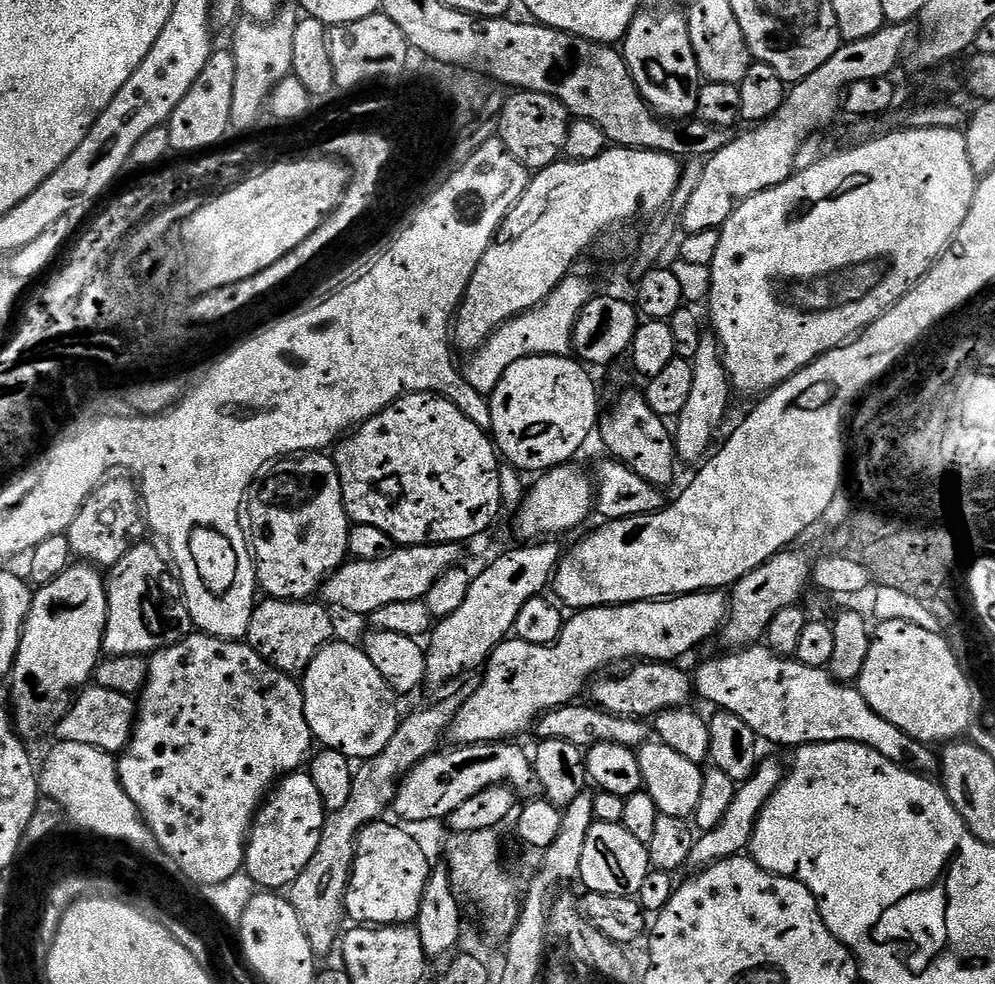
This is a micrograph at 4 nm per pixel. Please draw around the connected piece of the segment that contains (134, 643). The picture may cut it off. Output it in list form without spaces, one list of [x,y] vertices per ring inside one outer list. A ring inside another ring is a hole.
[[[137,542],[107,573],[108,613],[104,652],[108,656],[147,657],[193,635],[194,625],[188,601],[184,599],[184,588],[177,573],[170,570],[165,553],[161,552],[152,544]]]

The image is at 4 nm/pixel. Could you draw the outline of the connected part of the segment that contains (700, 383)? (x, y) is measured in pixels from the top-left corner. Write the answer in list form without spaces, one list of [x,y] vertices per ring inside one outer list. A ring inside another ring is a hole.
[[[704,335],[701,345],[698,346],[698,354],[694,354],[690,363],[694,370],[694,382],[690,389],[690,399],[686,401],[686,406],[682,406],[680,415],[675,417],[674,439],[677,457],[683,463],[685,460],[686,463],[696,466],[713,451],[717,443],[716,431],[724,424],[724,415],[728,412],[728,399],[734,396],[734,389],[728,382],[728,371],[724,369],[720,341],[715,335]]]

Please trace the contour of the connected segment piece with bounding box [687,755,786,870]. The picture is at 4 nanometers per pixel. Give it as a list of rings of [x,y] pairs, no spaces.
[[[765,755],[756,765],[756,773],[737,787],[734,802],[730,802],[722,822],[718,822],[718,826],[714,826],[714,830],[700,832],[697,835],[694,850],[690,850],[687,867],[692,870],[708,868],[720,860],[728,860],[732,856],[741,855],[751,845],[752,835],[756,829],[756,819],[760,816],[760,811],[764,809],[769,798],[774,795],[776,787],[783,782],[785,775],[785,765],[780,765],[779,758]]]

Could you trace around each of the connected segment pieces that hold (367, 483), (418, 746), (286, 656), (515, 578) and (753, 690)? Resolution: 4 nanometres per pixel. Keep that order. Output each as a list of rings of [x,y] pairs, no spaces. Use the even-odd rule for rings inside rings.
[[[409,392],[408,395],[400,397],[391,408],[383,408],[376,416],[365,420],[351,434],[345,435],[335,445],[334,459],[336,468],[340,471],[340,485],[342,486],[342,498],[344,508],[348,511],[349,521],[358,524],[369,524],[378,526],[397,545],[411,546],[414,544],[460,544],[464,540],[472,540],[480,536],[496,520],[496,515],[502,509],[500,498],[500,470],[502,467],[501,457],[498,449],[489,433],[483,428],[474,426],[454,402],[450,402],[444,396],[437,396],[434,392]]]
[[[444,700],[441,704],[432,704],[429,708],[420,708],[417,712],[410,713],[409,716],[407,713],[401,719],[398,730],[394,730],[394,738],[390,738],[390,742],[386,742],[386,750],[382,750],[382,754],[378,754],[374,758],[363,761],[353,771],[350,798],[342,806],[342,810],[334,810],[325,815],[322,838],[318,842],[318,850],[314,850],[314,858],[310,858],[310,862],[306,862],[306,870],[302,870],[302,874],[298,874],[298,878],[294,878],[294,882],[289,884],[286,889],[290,906],[294,906],[294,914],[298,914],[298,922],[302,922],[302,930],[306,930],[306,939],[309,940],[310,946],[316,952],[317,957],[324,958],[324,955],[335,944],[337,947],[342,936],[340,923],[345,923],[346,920],[344,891],[348,888],[348,879],[352,877],[352,863],[356,857],[358,833],[367,824],[377,823],[383,817],[380,815],[383,814],[384,807],[387,804],[389,807],[400,781],[410,774],[410,770],[414,770],[414,766],[421,764],[426,757],[432,755],[441,747],[440,735],[443,732],[445,735],[446,729],[452,723],[452,717],[456,714],[457,707],[457,701]]]
[[[264,598],[252,610],[246,643],[266,662],[274,665],[278,671],[293,678],[303,677],[304,671],[308,669],[310,662],[318,654],[318,650],[322,650],[328,644],[333,643],[334,640],[334,636],[332,636],[332,616],[327,612],[329,609],[323,603],[320,603],[321,605],[312,603],[316,602],[311,599],[273,600]]]
[[[528,542],[524,548],[504,552],[489,568],[472,576],[472,585],[462,606],[443,617],[433,627],[426,644],[426,680],[430,685],[444,684],[463,672],[483,669],[492,651],[509,639],[516,627],[518,610],[537,599],[544,587],[553,583],[560,564],[562,548],[556,542]]]
[[[752,645],[725,653],[720,658],[712,658],[702,663],[693,673],[693,687],[699,696],[716,705],[721,711],[737,714],[752,730],[757,739],[772,744],[804,747],[807,744],[824,744],[827,741],[852,741],[878,751],[890,762],[908,772],[934,776],[940,770],[940,758],[935,749],[911,739],[908,734],[898,729],[892,722],[882,718],[868,702],[860,690],[853,685],[836,681],[827,669],[806,666],[793,657],[783,657],[767,645]]]

